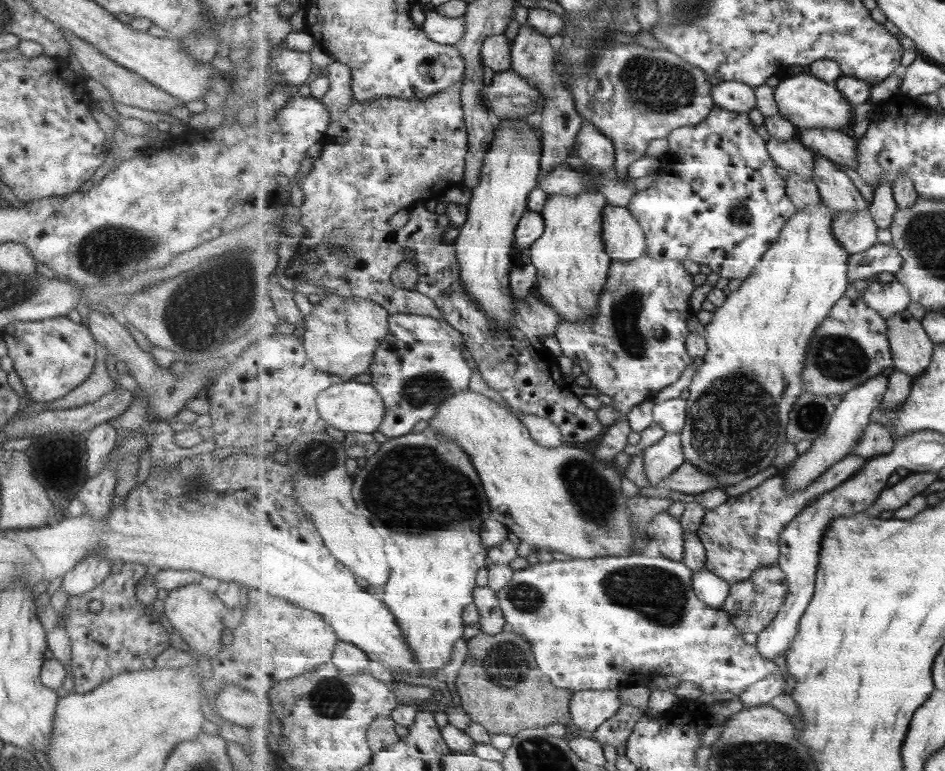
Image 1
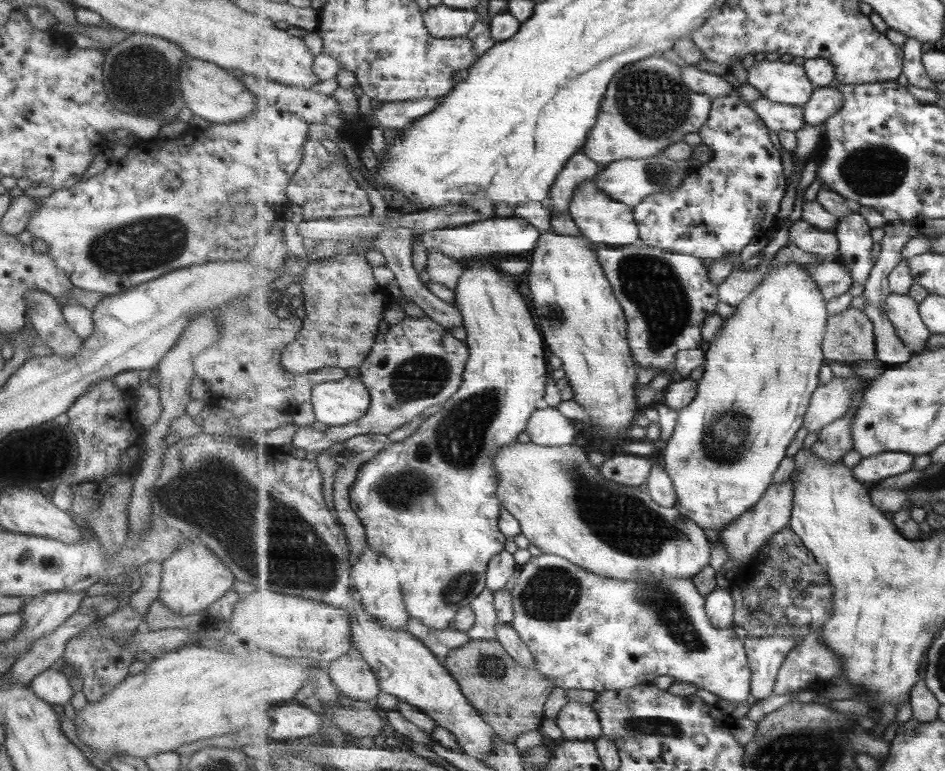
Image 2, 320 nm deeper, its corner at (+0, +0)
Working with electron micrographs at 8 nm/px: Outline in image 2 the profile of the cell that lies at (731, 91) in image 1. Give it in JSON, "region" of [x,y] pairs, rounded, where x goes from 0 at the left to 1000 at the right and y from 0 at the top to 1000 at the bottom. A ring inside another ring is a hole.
{"region":[[[725,84],[721,89],[727,114],[738,118],[738,122],[748,123],[752,130],[765,127],[778,119],[777,112],[764,99],[740,91],[734,84]]]}

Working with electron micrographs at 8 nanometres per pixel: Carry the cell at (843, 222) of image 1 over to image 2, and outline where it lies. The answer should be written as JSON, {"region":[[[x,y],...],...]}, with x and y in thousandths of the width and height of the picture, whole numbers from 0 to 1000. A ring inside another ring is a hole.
{"region":[[[847,283],[840,288],[836,296],[836,309],[843,320],[874,335],[875,339],[881,339],[884,329],[889,328],[890,318],[886,301],[875,302],[874,298],[867,298],[860,289]]]}

